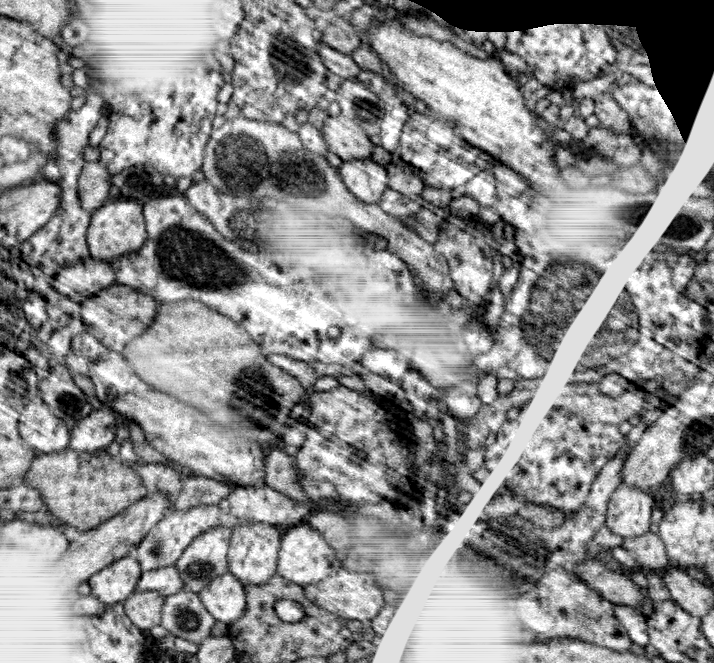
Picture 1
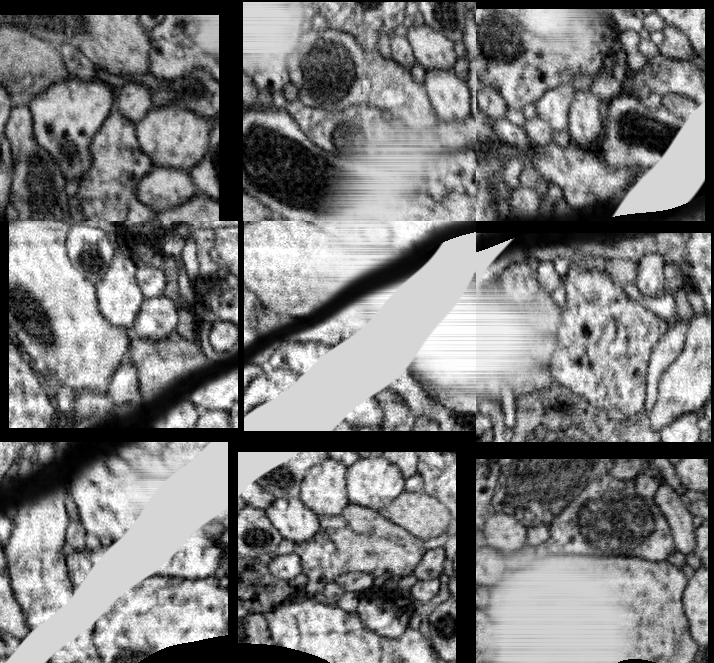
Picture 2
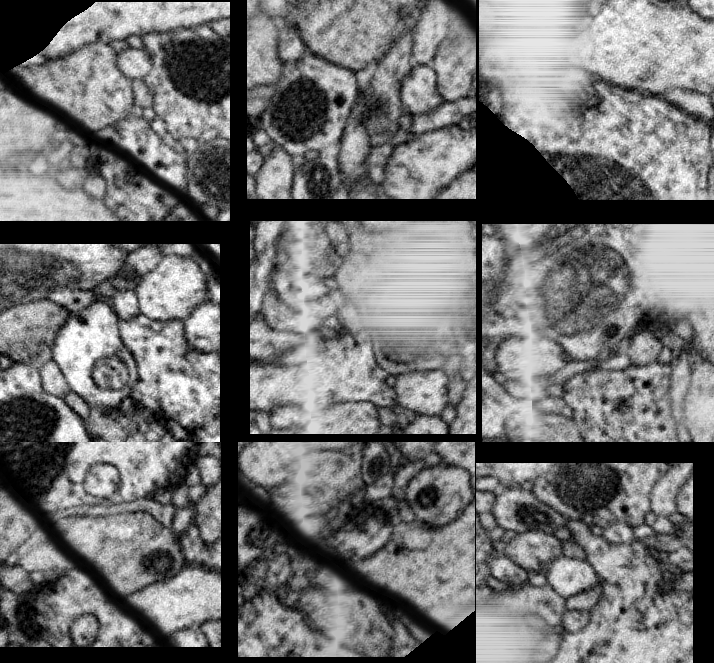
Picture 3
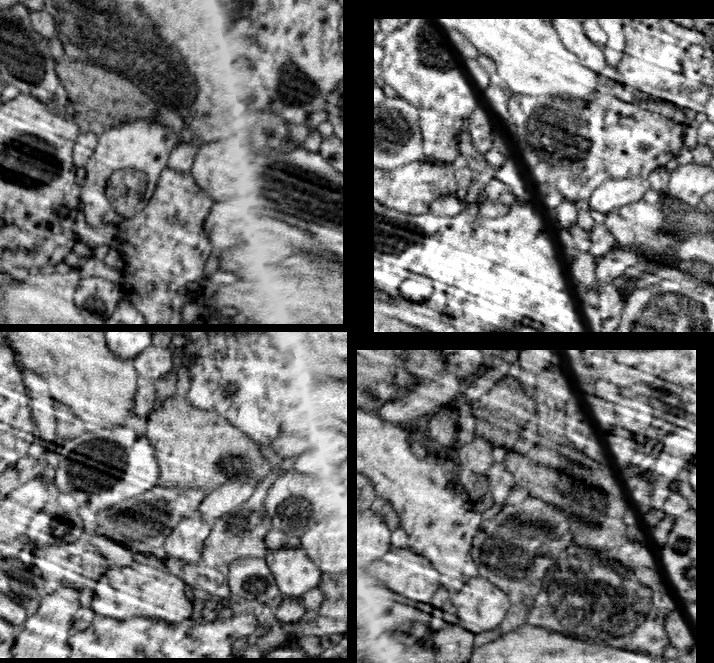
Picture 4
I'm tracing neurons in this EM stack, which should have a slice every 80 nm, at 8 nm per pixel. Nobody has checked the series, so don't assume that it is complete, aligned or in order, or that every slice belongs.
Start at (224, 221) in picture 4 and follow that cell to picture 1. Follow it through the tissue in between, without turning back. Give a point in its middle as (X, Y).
(76, 283)

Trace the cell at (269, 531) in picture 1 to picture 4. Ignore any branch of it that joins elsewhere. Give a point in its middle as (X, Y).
(329, 542)

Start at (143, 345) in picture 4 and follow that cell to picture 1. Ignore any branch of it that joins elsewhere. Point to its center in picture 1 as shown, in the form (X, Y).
(41, 427)

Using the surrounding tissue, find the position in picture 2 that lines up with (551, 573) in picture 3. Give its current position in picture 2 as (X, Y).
(436, 85)

